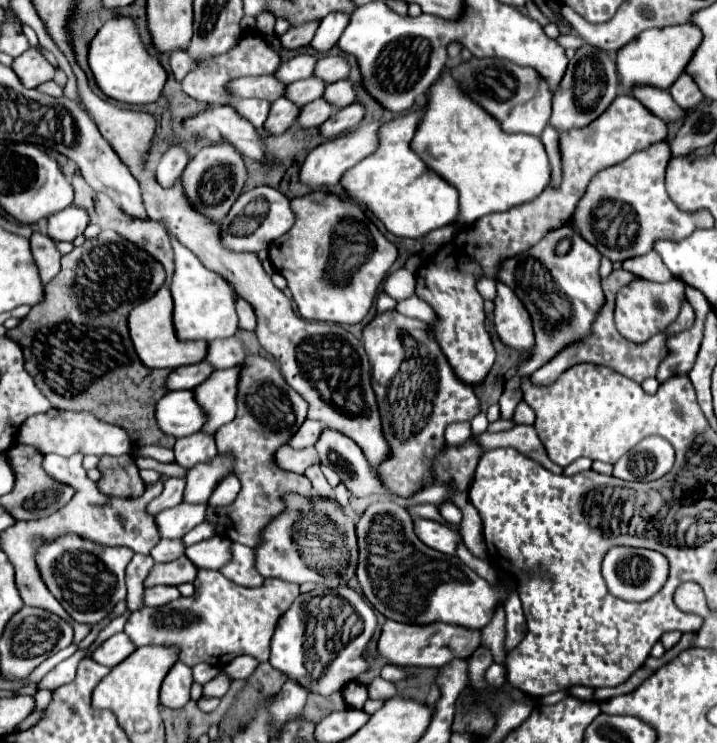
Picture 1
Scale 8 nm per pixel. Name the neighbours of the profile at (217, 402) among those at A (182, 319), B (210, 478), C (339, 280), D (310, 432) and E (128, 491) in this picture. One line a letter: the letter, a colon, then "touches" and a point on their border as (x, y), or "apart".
A: apart
B: apart
C: apart
D: apart
E: apart

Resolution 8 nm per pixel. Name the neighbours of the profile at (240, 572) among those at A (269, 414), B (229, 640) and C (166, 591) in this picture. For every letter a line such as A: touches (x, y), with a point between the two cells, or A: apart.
A: touches (243, 544)
B: touches (239, 584)
C: apart

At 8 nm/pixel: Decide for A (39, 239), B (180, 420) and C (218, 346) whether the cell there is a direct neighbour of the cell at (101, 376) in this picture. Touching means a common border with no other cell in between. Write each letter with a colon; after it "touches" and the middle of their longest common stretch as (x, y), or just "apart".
A: touches (57, 273)
B: touches (157, 423)
C: apart

